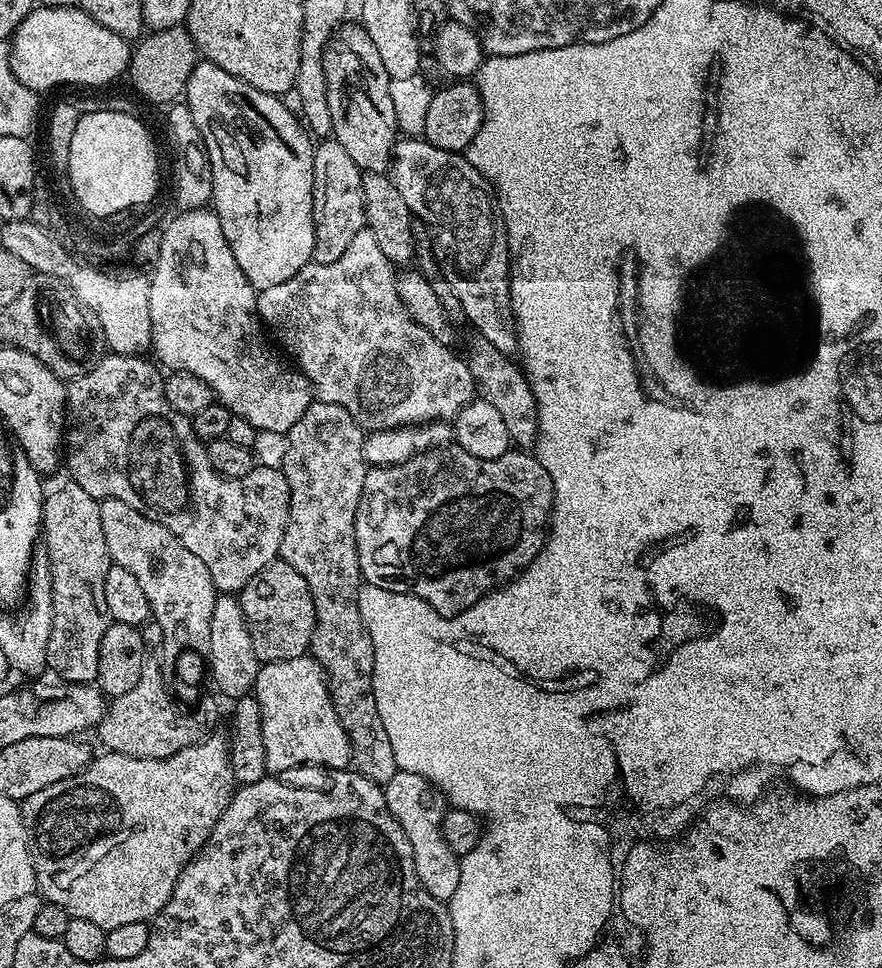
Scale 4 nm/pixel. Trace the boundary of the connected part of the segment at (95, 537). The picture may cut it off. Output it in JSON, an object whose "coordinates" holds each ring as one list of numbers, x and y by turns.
{"coordinates":[[65,482,61,488,47,493,44,498,42,538,48,542,46,555,52,569,52,625,48,639,48,668,56,671,66,684,92,684,98,674,98,646,106,634,110,617,106,606,106,574,112,569,112,555,102,534,100,501,86,494,82,486]]}

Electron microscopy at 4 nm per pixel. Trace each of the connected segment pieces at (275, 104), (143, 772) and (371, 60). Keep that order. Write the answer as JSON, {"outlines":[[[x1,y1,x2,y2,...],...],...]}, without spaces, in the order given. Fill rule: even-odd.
{"outlines":[[[207,62,197,63,196,69,190,74,186,89,186,103,194,118,194,126,202,134,204,145,208,151,208,161,212,167,212,199,210,204,216,217,220,220,222,234,226,234,226,242,230,246,242,274,246,274,246,278,257,290,278,286,278,282,286,282,286,278,294,278,294,274,298,274,298,270,302,270,309,264,314,250,314,222,312,221,312,183,314,182,312,149,314,144,305,125,298,119,297,113,291,112,283,105,281,97,266,94,262,90,226,74,226,70]],[[209,734,194,746,169,756,167,760,134,758,133,756,123,756,117,752,109,751,105,751,103,755,97,755,88,767,83,768,78,774,74,774,62,782,54,782,54,786,46,786,46,790,38,790,38,794,27,796,22,802,22,811,24,814,24,829,28,831,28,843,32,849,32,864,36,868,36,883,39,895,47,903,57,904,67,909,69,916,86,918,87,921,94,922,107,930,118,926,127,926,130,922,151,921,163,910,174,890,174,886,178,882,180,871,184,869,184,865,190,859,188,835,192,831,207,833,216,825,216,820,222,814,222,810,226,810,226,806,232,801,234,781,230,758,228,757,228,742,223,735]],[[345,22,335,29,324,51,322,70,326,70,326,102,330,105,332,136,365,173,387,173,398,141,392,80,363,26]]]}

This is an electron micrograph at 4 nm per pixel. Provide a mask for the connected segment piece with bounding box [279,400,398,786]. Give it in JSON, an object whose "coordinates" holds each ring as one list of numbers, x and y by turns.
{"coordinates":[[316,400,302,414,294,426,286,433,286,454,282,471,288,487,291,489,288,503,288,524,284,527,280,543,279,559,285,560,310,586,310,598,314,598,316,629,312,635,310,655,320,663,324,679,328,681,328,695,338,714,338,722,348,735,352,747,351,767,370,778,378,785,386,785,397,772,394,746,390,746,390,737,386,735,386,726,378,714,378,706,372,689,374,674,374,646,370,634,364,625,364,616,358,610,358,594,362,591,362,577,358,550,356,549,356,507,362,498,362,486,368,473,369,465,364,458,364,429,352,421,350,414,342,406]]}

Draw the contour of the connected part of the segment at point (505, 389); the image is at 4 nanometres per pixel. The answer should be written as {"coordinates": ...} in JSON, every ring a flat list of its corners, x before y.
{"coordinates":[[476,334,473,337,472,353,467,353,466,359,479,399,490,402,490,406,498,410,502,422,506,422,508,439,517,449,531,449,540,431,540,418,536,410,536,399,523,367,519,363,511,364,512,360,499,352,484,336]]}

